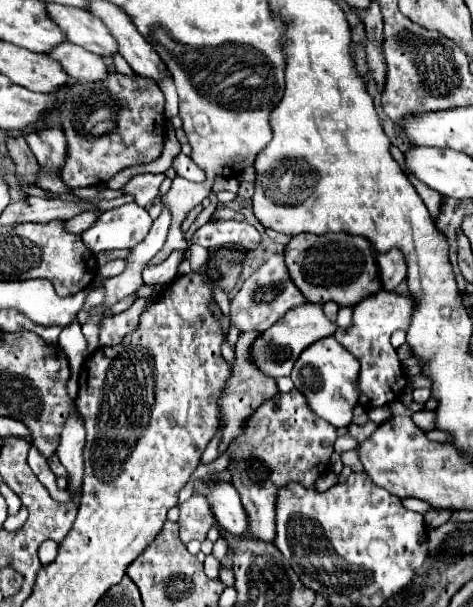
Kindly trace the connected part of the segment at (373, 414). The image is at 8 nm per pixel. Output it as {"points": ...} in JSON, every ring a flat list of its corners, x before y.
{"points":[[388,405,369,408,367,414,369,419,377,425,384,423,384,421,387,421,392,416]]}

